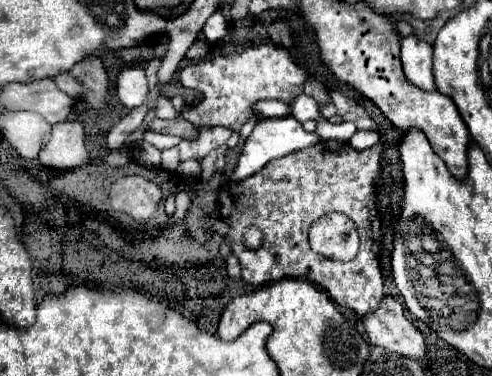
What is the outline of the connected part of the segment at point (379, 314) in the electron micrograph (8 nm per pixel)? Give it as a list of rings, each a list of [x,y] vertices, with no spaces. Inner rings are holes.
[[[384,296],[378,308],[362,318],[368,342],[372,346],[382,346],[402,356],[424,360],[426,342],[424,334],[408,320],[404,306],[392,298]]]

